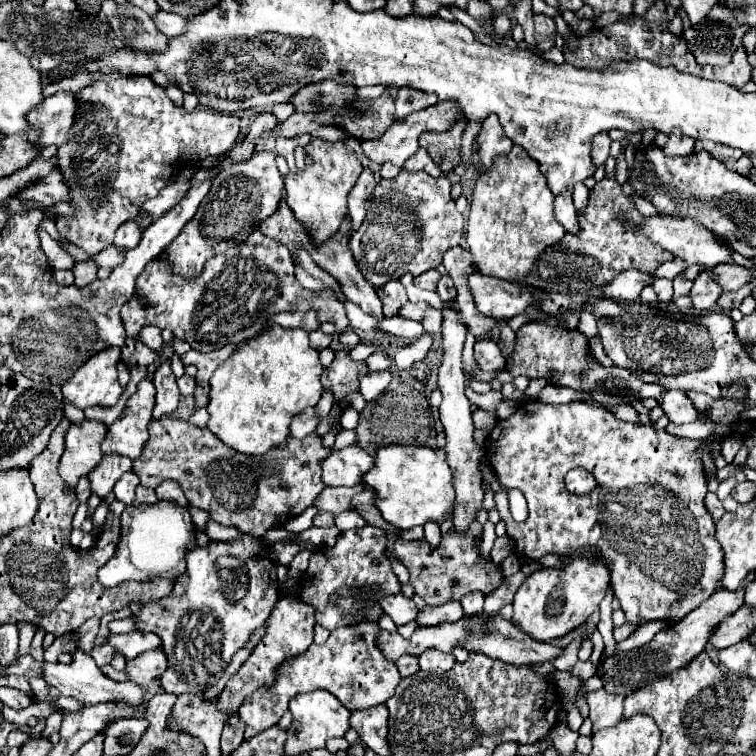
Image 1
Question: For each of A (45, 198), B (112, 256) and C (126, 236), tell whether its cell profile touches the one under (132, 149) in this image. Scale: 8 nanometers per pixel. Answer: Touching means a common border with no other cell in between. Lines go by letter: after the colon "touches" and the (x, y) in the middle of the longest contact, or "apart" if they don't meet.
A: touches (66, 184)
B: touches (101, 250)
C: touches (119, 226)

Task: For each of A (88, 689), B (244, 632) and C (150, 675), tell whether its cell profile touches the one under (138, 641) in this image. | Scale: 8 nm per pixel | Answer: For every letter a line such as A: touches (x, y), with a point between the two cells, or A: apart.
A: apart
B: touches (154, 633)
C: touches (144, 652)

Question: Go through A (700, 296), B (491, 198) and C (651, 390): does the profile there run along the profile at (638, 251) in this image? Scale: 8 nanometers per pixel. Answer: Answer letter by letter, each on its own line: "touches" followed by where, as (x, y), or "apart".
A: apart
B: touches (546, 249)
C: apart

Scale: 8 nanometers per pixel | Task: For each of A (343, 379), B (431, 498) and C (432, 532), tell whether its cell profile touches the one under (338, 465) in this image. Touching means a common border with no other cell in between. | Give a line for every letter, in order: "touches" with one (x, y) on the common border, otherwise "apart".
A: apart
B: touches (369, 470)
C: apart

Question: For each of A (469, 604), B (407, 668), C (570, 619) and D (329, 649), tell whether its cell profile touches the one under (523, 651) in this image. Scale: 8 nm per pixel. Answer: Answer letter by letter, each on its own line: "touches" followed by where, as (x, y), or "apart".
A: touches (473, 614)
B: touches (405, 655)
C: touches (530, 636)
D: touches (381, 649)

